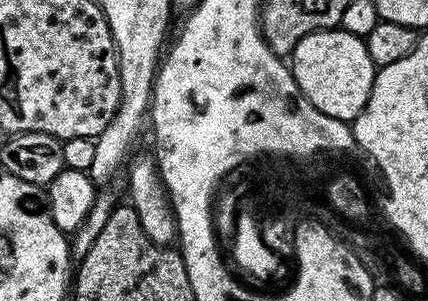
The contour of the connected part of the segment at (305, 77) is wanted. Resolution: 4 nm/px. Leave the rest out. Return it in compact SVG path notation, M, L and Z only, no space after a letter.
M339 27L319 29L300 40L298 47L294 47L294 51L290 54L290 68L293 79L298 83L302 95L306 95L308 102L318 107L318 111L345 123L355 121L366 107L377 70L377 66L373 65L370 59L370 51L366 51L364 38L350 35Z

